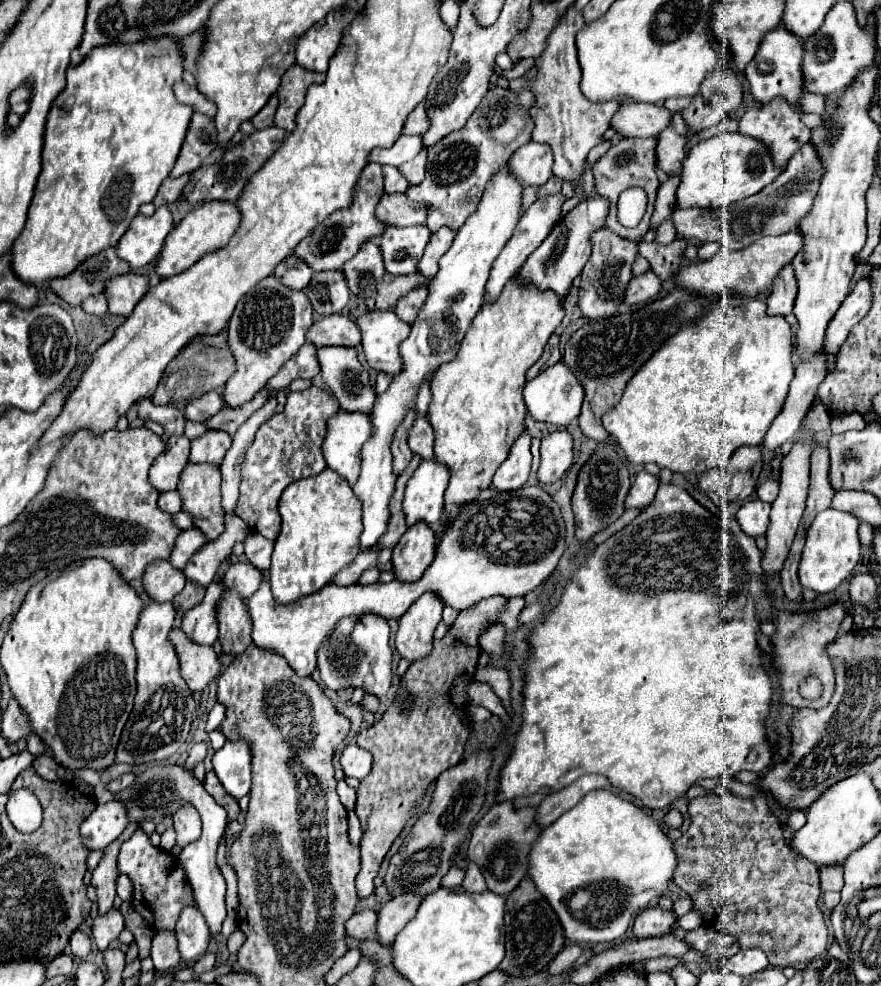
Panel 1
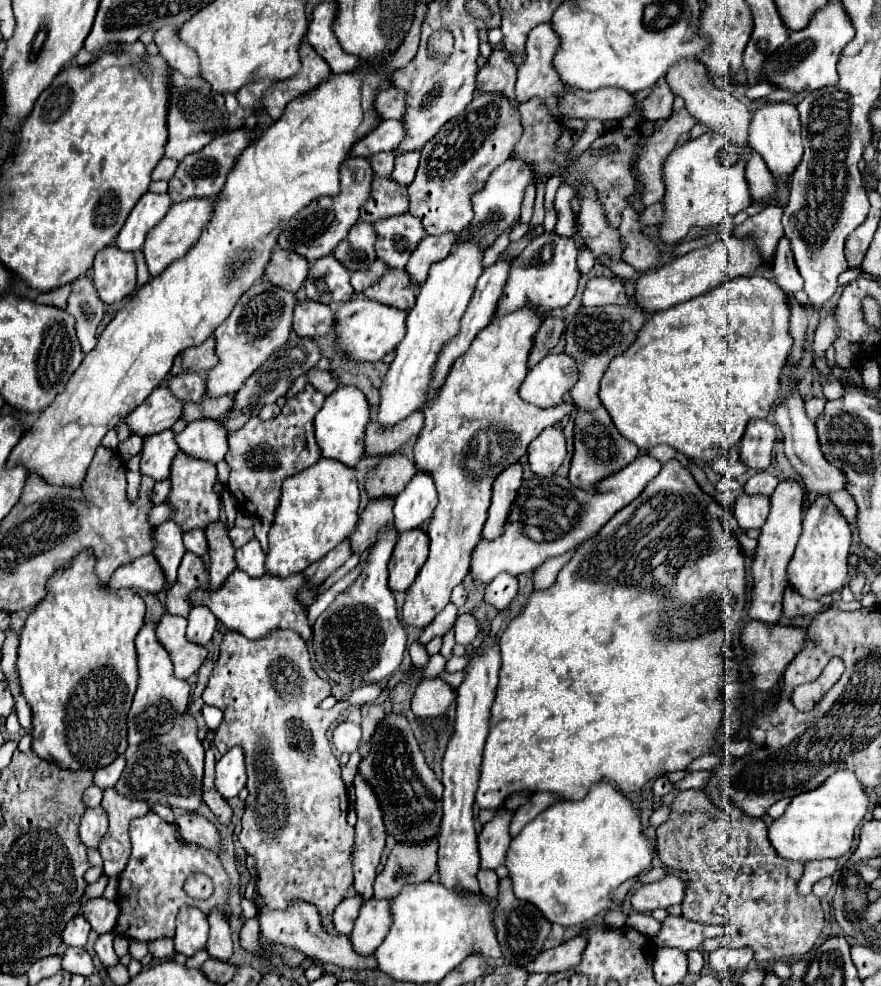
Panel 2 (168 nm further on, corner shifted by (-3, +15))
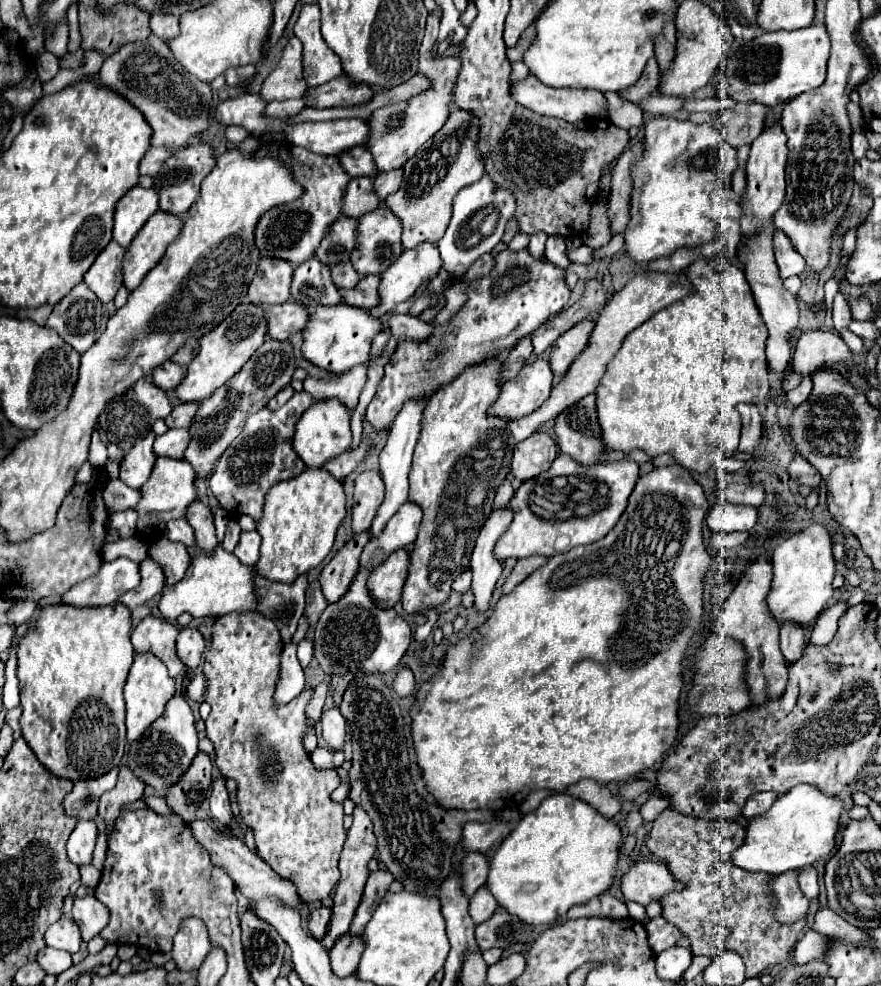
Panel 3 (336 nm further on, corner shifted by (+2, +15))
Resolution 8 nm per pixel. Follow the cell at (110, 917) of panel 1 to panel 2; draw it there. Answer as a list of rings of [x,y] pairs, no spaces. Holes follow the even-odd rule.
[[[105,897],[89,899],[83,905],[83,917],[87,919],[87,915],[89,915],[89,923],[91,923],[93,931],[99,935],[111,933],[111,929],[115,927],[115,921],[117,921],[117,913],[119,913],[119,907],[115,905],[115,901],[105,899]]]

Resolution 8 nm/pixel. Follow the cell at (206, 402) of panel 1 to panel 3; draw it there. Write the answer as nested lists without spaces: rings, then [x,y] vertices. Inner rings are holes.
[[[166,361],[162,367],[158,367],[152,375],[154,385],[158,385],[162,391],[174,391],[184,377],[184,369],[172,361]]]

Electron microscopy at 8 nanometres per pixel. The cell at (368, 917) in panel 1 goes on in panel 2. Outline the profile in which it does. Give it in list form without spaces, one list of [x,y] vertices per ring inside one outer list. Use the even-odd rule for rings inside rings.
[[[351,897],[351,899],[343,899],[337,909],[333,911],[333,927],[337,929],[337,933],[341,935],[349,935],[353,929],[353,923],[359,915],[359,909],[363,905],[361,897]]]

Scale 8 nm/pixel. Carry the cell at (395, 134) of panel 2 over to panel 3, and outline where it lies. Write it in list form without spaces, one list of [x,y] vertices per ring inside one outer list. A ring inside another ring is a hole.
[[[338,119],[322,123],[302,123],[284,131],[292,145],[300,145],[320,155],[340,155],[352,147],[366,147],[370,125],[364,119]]]

